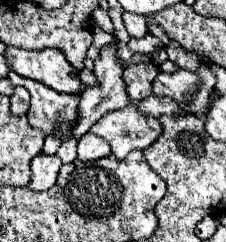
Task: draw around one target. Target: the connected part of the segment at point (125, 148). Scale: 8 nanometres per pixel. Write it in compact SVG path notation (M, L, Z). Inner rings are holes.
M131 102L123 110L105 114L97 124L93 124L91 132L105 138L111 144L113 154L123 160L131 150L145 150L147 146L151 146L163 130L157 118L141 114Z

